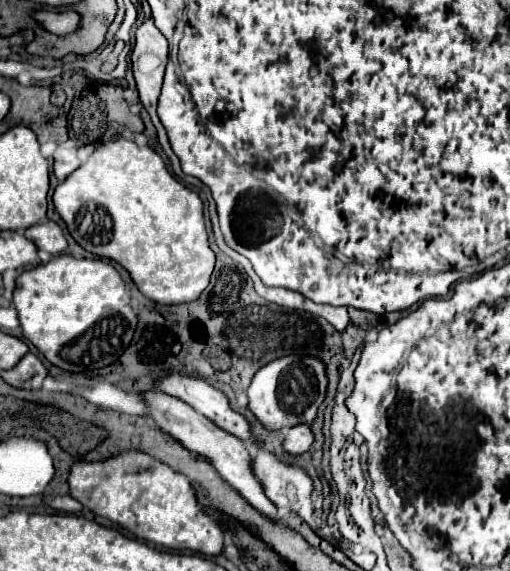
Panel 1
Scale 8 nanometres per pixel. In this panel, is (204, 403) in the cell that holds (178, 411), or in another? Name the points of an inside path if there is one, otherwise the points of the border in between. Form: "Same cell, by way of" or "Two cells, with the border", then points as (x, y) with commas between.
Two cells, with the border (156, 390), (181, 399), (181, 401), (190, 405), (195, 411), (214, 421), (221, 429), (232, 433), (235, 437), (240, 437), (250, 446)

